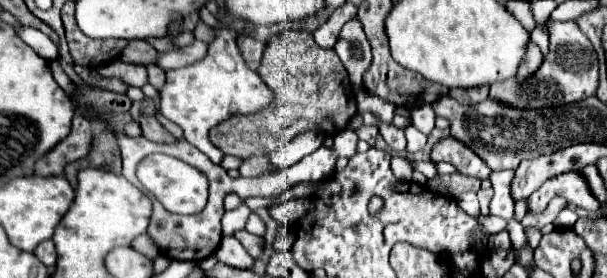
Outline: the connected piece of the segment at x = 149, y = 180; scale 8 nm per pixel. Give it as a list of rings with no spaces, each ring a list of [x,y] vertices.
[[[150,154],[138,166],[138,180],[172,214],[198,214],[206,206],[208,178],[194,166],[164,154]]]

